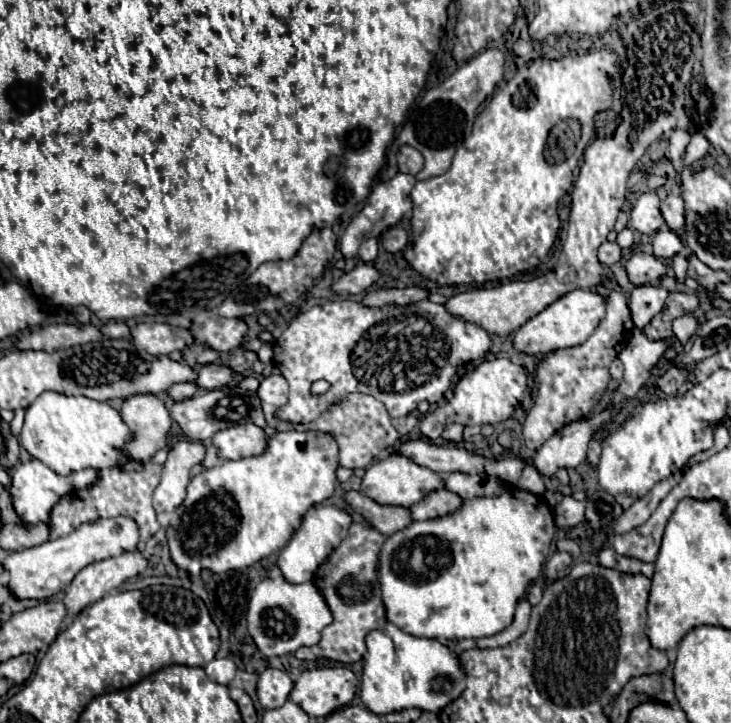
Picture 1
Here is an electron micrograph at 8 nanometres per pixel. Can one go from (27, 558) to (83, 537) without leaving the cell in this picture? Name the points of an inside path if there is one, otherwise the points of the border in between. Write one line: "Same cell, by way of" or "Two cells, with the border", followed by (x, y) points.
Same cell, by way of (61, 559)

